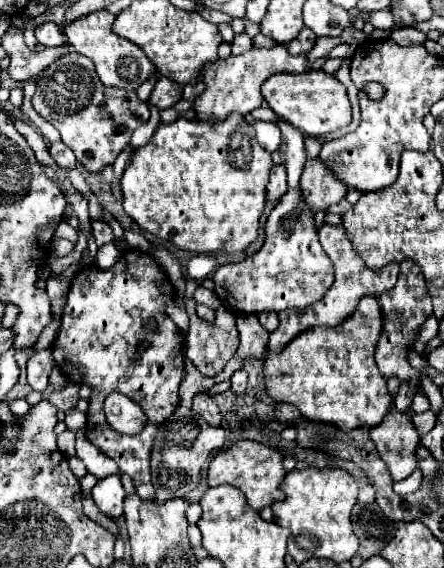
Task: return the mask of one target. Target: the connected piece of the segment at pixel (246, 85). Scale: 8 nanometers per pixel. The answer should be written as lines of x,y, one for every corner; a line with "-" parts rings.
276,45
274,49
250,49
242,55
230,55
228,59
216,59
216,63
208,65
202,75
202,83
206,85
204,93
196,97
194,111
198,121
224,121
230,113
248,115
252,109
262,105
260,87
262,83
276,73
304,73
306,71
306,55
290,55
284,45

